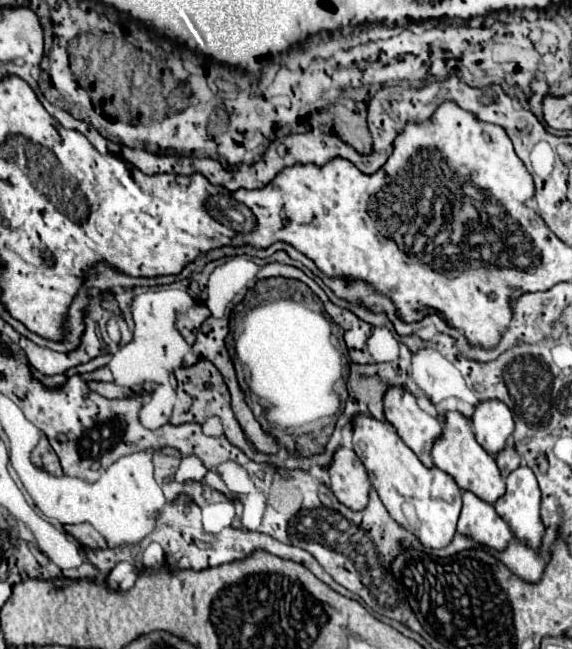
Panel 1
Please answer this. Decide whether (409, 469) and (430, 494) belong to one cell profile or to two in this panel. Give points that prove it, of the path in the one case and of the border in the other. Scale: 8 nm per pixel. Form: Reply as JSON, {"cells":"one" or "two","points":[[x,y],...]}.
{"cells":"one","points":[[425,482]]}

